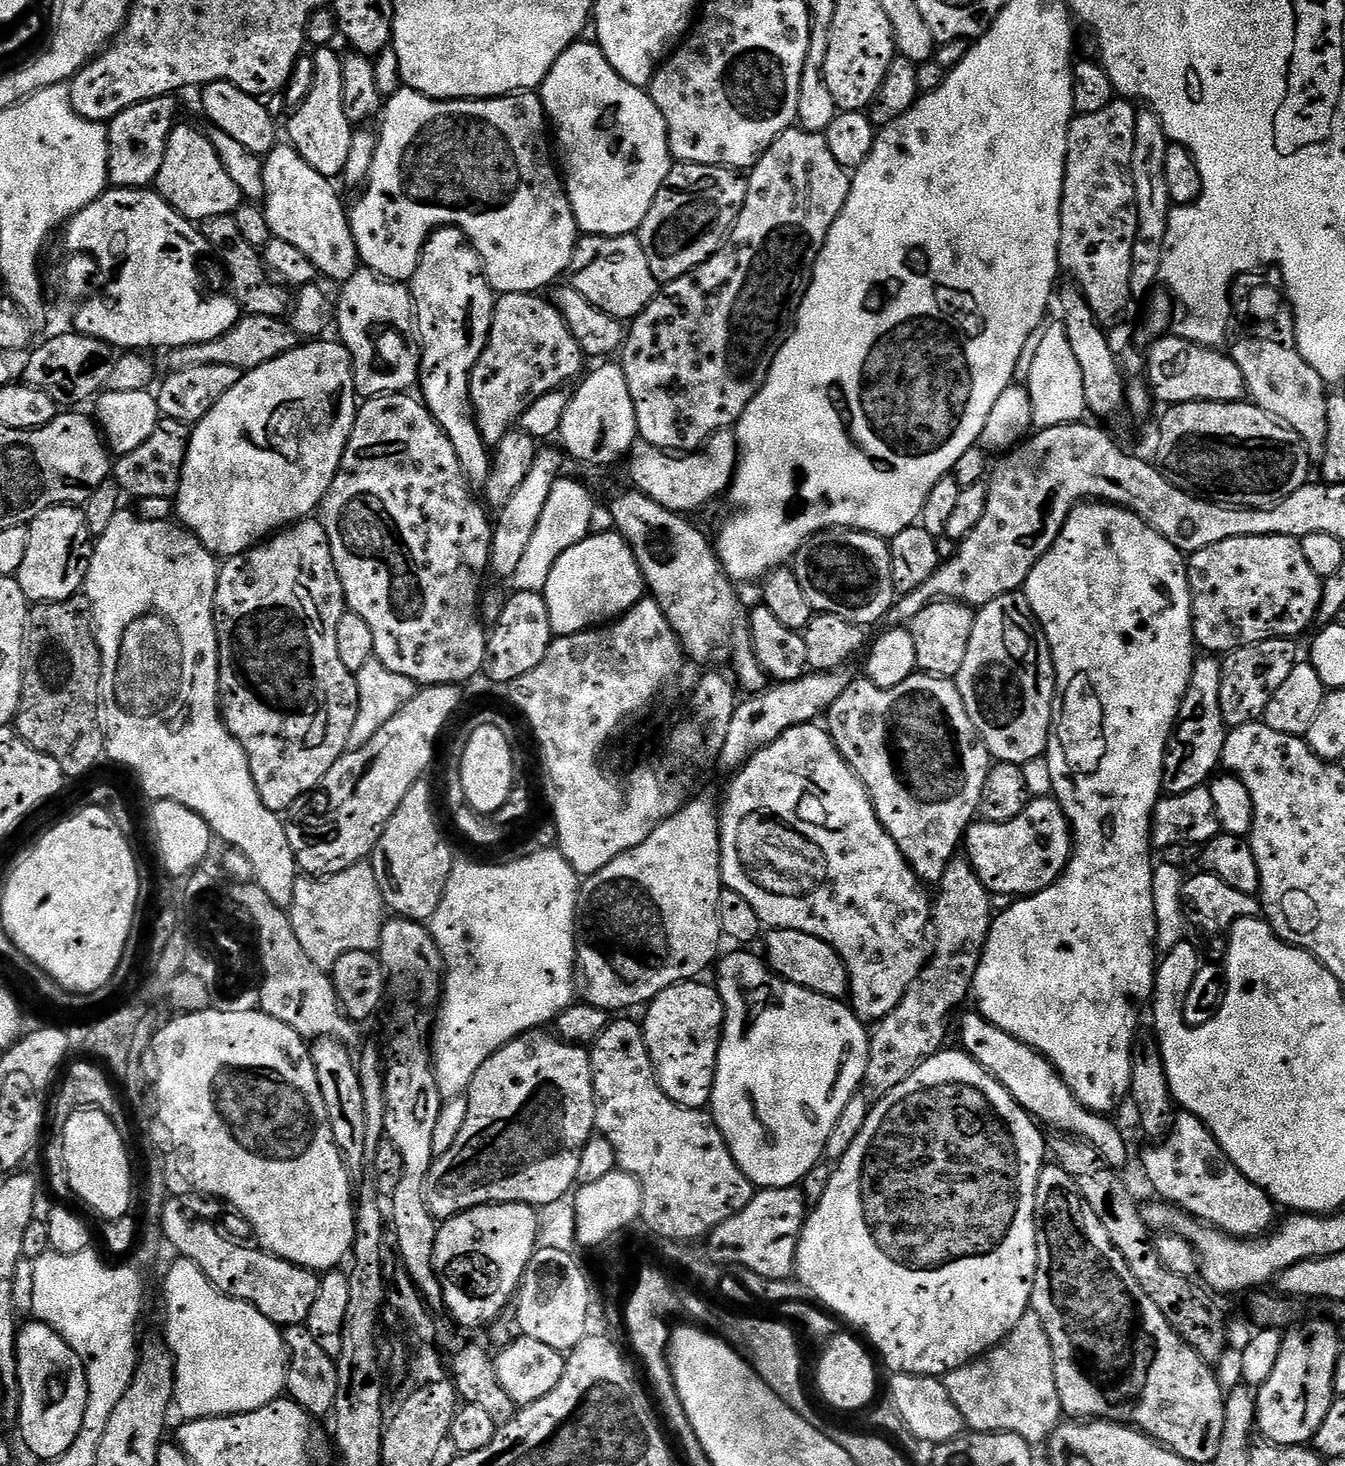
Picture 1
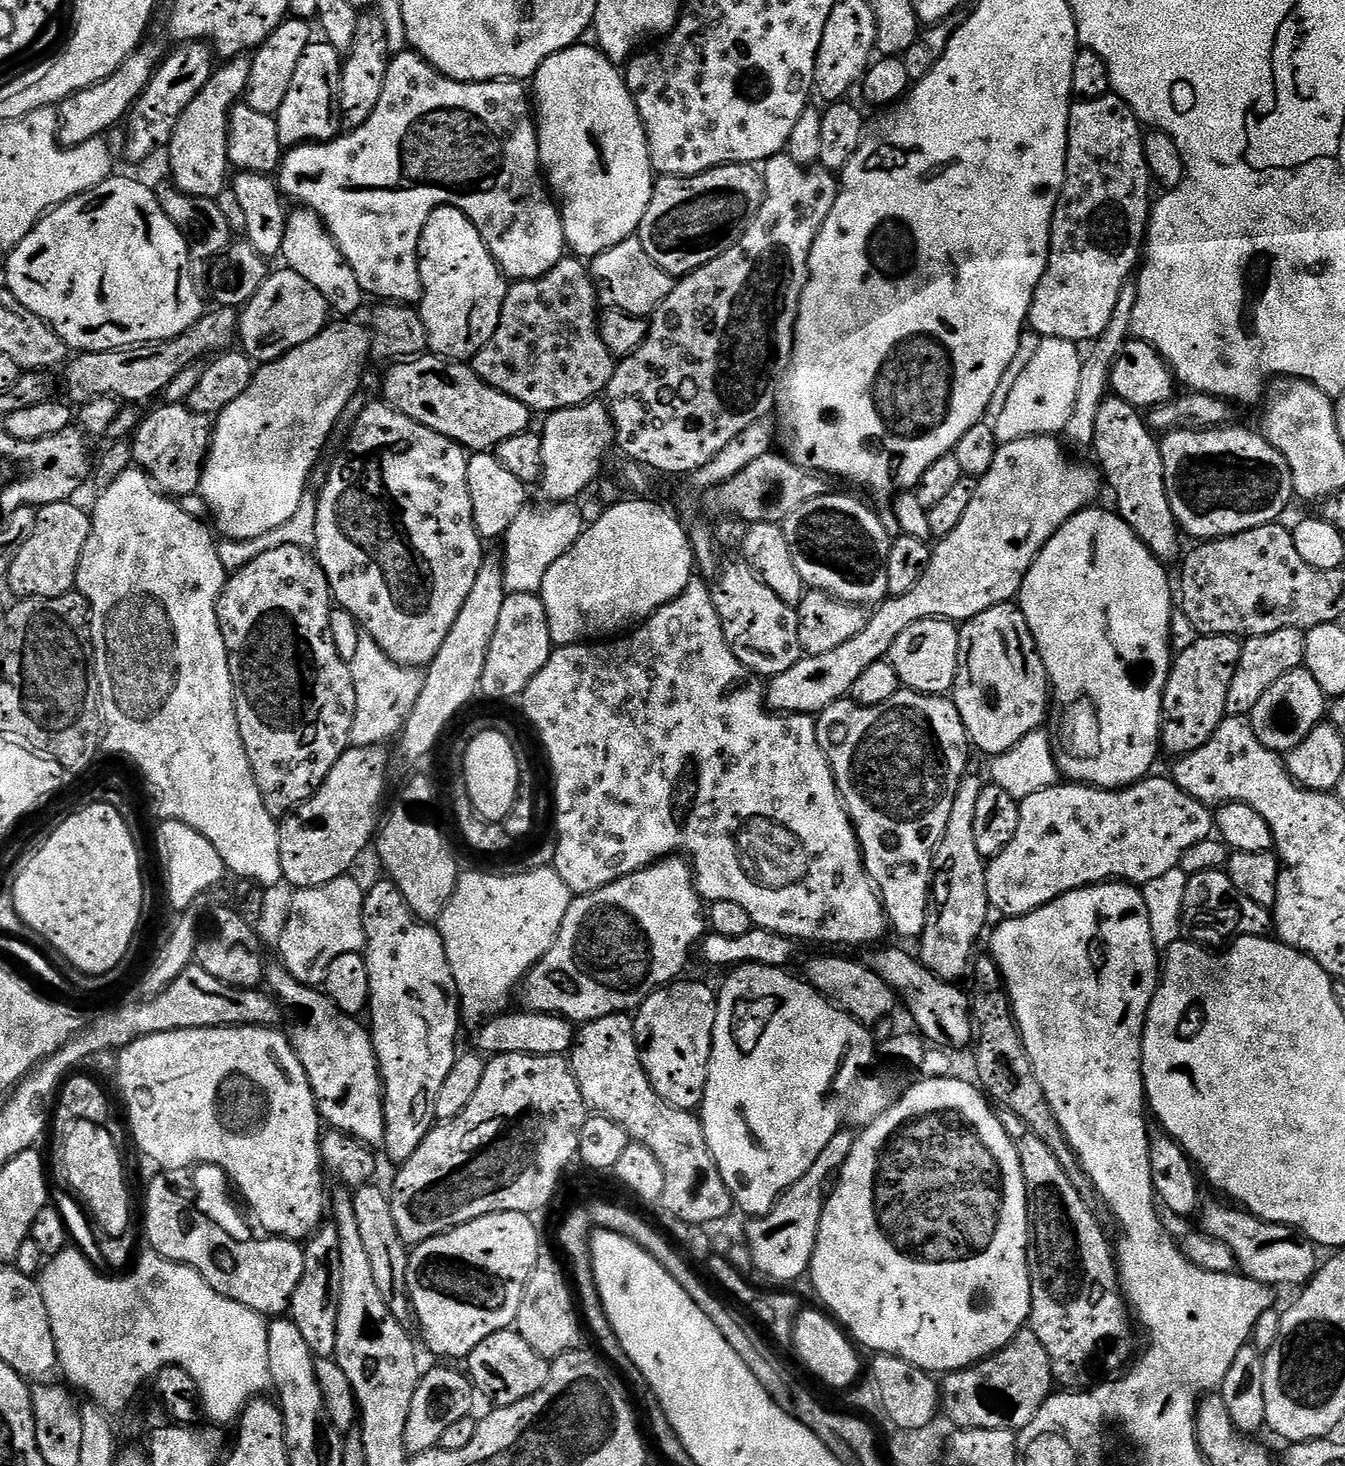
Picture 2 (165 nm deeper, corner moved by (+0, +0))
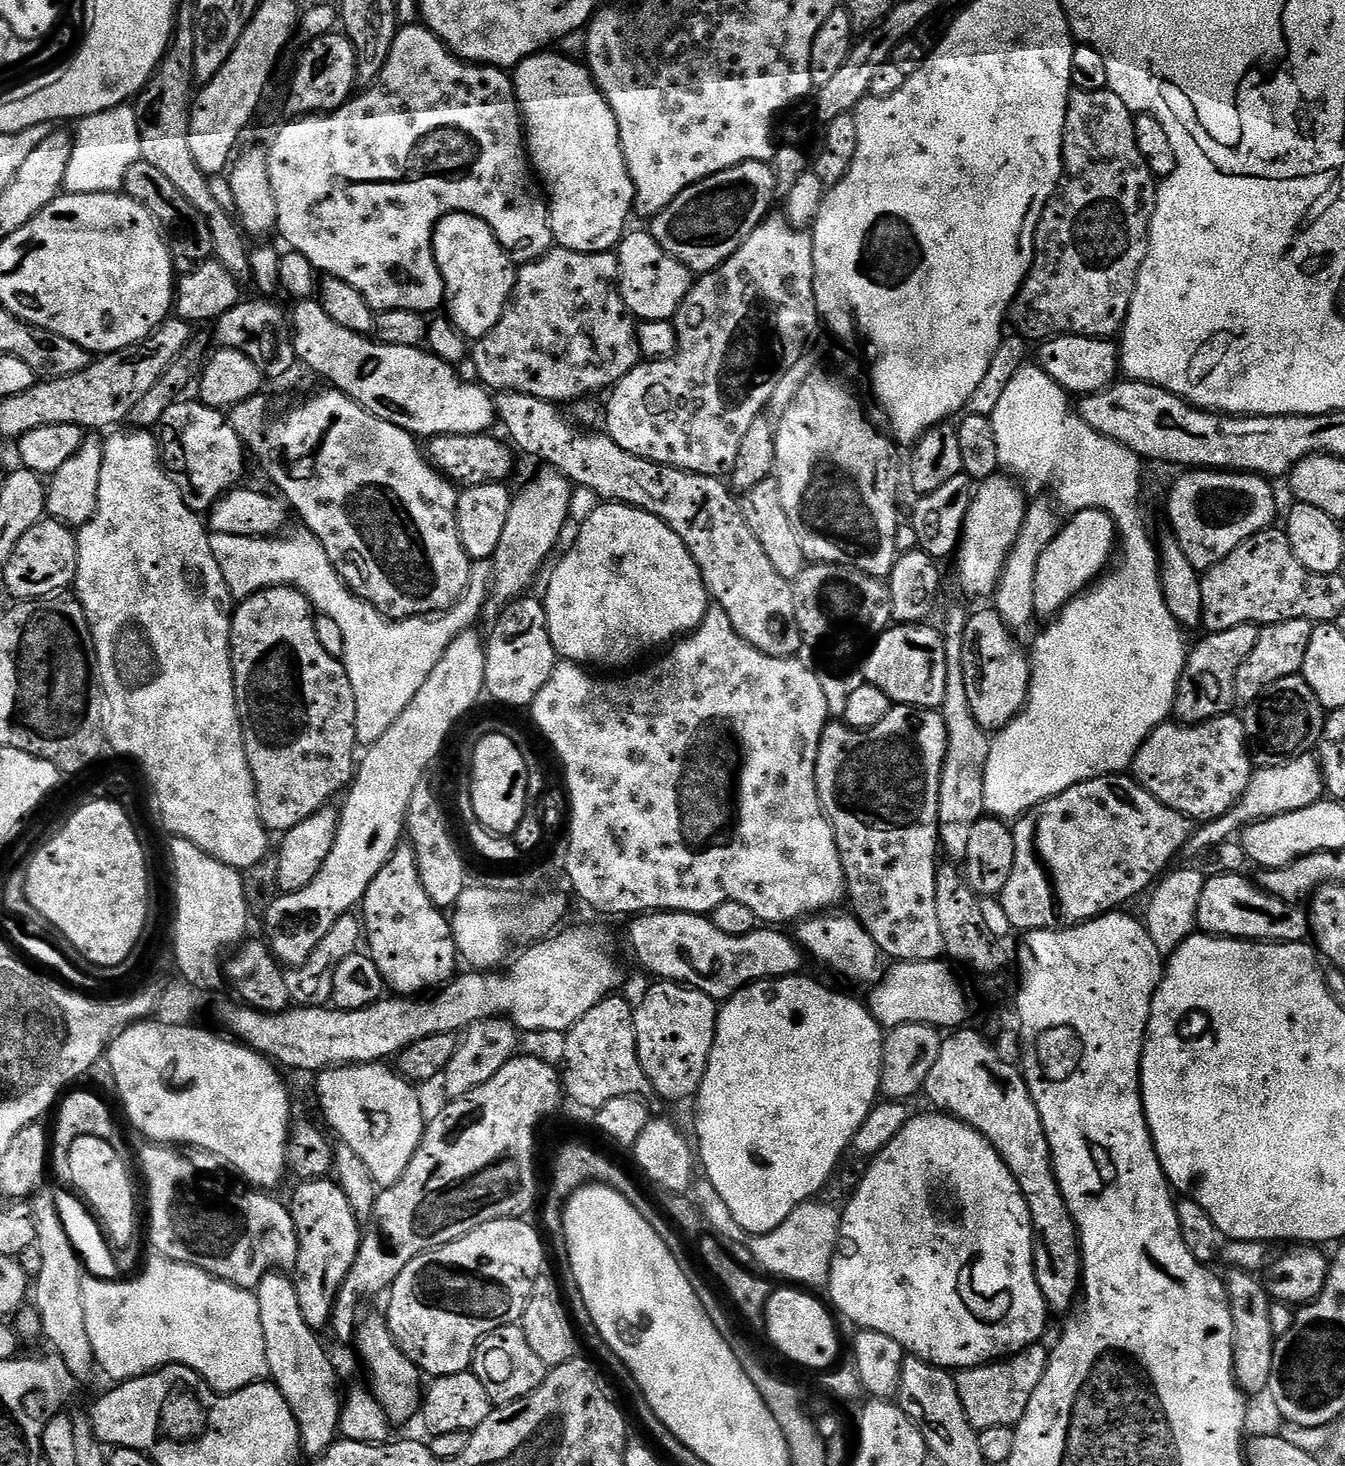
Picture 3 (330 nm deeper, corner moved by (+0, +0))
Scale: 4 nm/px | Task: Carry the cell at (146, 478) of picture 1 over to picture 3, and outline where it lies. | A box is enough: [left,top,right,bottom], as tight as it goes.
[158,398,246,514]

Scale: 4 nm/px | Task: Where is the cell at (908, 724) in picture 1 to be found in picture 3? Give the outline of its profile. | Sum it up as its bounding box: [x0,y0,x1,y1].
[818,704,947,962]

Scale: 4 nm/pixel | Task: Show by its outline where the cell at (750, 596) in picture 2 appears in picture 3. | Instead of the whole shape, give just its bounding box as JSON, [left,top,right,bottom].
[495,392,802,658]

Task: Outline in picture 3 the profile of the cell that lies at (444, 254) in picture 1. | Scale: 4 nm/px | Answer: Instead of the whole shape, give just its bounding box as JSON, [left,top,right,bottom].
[432,212,517,342]

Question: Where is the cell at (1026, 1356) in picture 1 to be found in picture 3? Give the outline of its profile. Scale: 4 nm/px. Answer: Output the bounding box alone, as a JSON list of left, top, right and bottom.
[955,1343,1049,1430]

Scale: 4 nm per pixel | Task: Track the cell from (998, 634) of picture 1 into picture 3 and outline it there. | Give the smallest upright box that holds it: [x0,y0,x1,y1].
[962,610,1032,730]

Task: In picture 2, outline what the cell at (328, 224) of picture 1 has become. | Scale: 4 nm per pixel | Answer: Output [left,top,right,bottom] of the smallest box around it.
[282,207,366,318]

